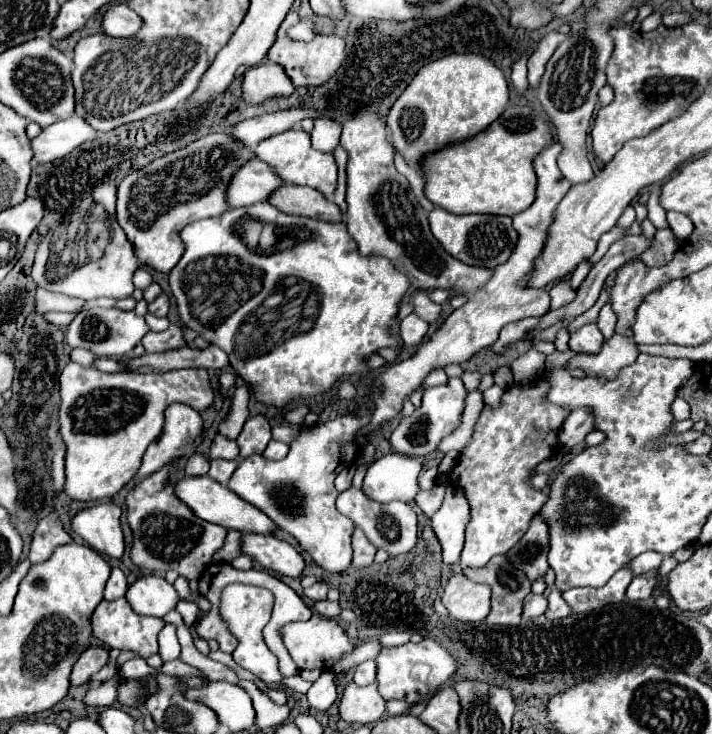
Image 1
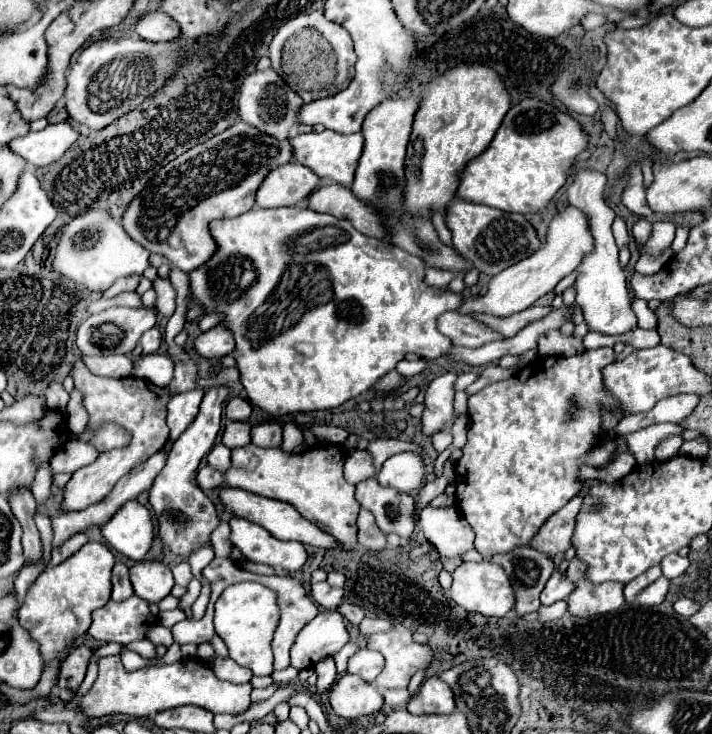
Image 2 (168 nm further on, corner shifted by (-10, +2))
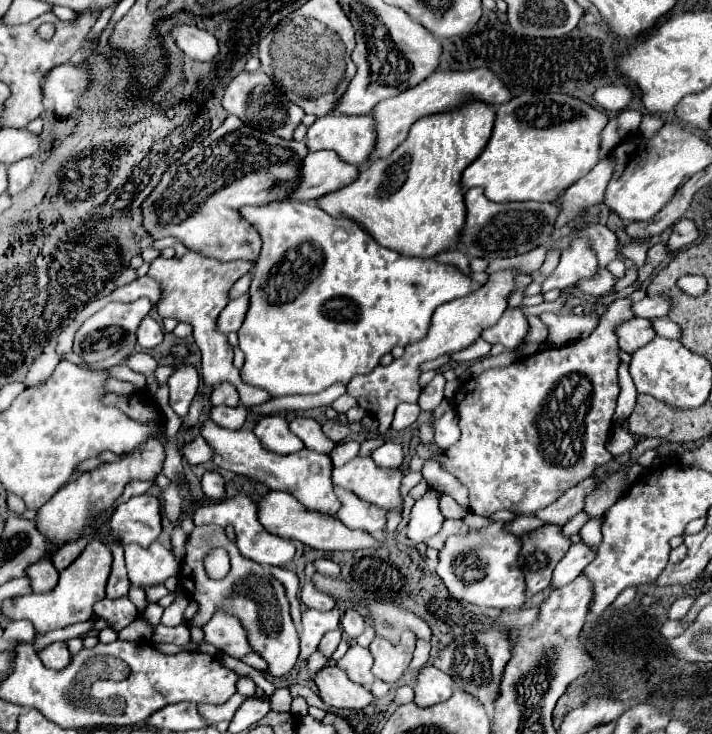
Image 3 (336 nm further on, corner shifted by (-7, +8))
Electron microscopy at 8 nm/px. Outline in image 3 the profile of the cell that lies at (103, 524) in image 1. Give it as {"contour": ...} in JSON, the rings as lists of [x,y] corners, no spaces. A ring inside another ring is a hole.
{"contour":[[[147,493],[131,497],[113,513],[109,527],[123,545],[137,543],[149,547],[161,533],[159,499]]]}

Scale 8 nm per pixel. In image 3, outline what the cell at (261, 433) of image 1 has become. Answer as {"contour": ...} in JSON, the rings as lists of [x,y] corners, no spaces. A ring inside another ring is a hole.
{"contour":[[[281,415],[261,417],[255,425],[255,435],[263,441],[263,445],[267,445],[267,449],[281,453],[281,455],[289,455],[305,447],[303,441],[289,431],[287,421]]]}

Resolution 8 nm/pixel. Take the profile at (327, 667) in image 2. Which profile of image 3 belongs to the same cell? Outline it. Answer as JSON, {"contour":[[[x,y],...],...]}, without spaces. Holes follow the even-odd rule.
{"contour":[[[337,629],[337,631],[327,633],[327,635],[321,639],[321,643],[319,643],[319,651],[325,655],[325,659],[331,659],[331,655],[333,655],[333,651],[337,649],[341,637],[343,637],[343,633]]]}

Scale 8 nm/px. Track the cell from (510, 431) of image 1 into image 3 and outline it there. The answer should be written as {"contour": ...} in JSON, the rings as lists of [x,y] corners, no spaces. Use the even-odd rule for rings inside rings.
{"contour":[[[629,297],[617,299],[608,305],[589,339],[565,347],[547,347],[523,357],[525,361],[517,361],[503,369],[489,369],[481,377],[459,387],[455,407],[459,415],[461,439],[445,453],[437,453],[437,447],[429,449],[423,445],[417,447],[417,453],[423,459],[429,459],[433,453],[433,457],[439,459],[441,465],[469,489],[469,509],[475,515],[489,517],[503,509],[513,511],[515,515],[535,515],[539,509],[545,509],[559,499],[567,489],[591,477],[599,465],[605,465],[613,457],[605,449],[605,441],[611,431],[611,417],[621,391],[617,379],[619,345],[615,325],[631,319],[627,317],[629,305]],[[537,423],[545,423],[545,439],[541,437]]]}

